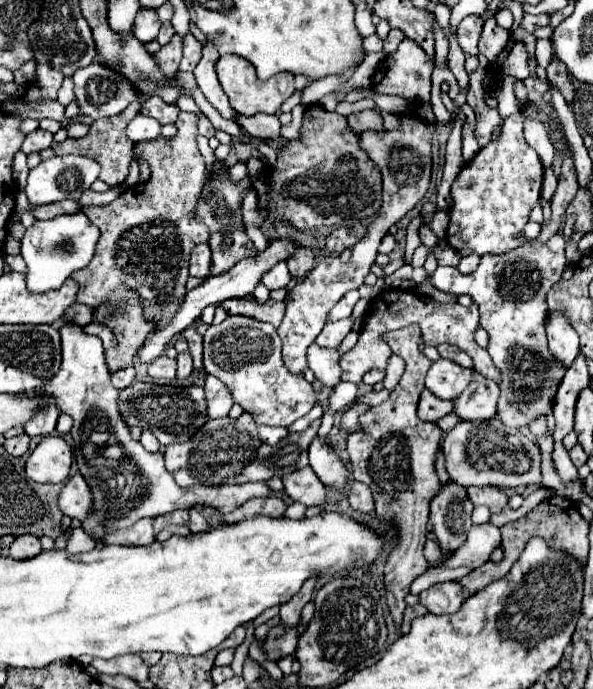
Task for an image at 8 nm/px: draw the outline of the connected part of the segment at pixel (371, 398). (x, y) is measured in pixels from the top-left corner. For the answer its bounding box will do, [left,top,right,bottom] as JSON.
[352,388,390,407]

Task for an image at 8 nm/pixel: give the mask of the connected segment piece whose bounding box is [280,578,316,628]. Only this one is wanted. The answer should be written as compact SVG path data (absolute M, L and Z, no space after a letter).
M310 578L306 580L306 584L302 586L302 590L286 604L280 606L280 618L282 618L282 624L288 626L288 628L294 628L300 624L300 618L302 618L302 608L312 600L312 592L314 592L314 584L316 584L316 578Z

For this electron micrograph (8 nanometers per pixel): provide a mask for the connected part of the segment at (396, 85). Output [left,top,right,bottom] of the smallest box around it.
[374,40,434,102]

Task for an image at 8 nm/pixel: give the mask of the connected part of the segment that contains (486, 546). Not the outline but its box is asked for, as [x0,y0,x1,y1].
[440,522,502,568]

